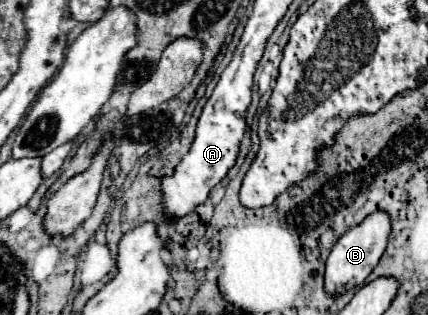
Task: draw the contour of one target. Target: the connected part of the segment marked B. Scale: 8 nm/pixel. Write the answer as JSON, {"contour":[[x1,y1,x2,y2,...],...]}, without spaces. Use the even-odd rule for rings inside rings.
{"contour":[[382,211,368,215,358,227,352,227,348,233,344,233,338,239,338,243,332,247,332,251,326,259,326,273,324,273,326,293,336,297,358,285,364,285,366,277,372,273,372,269,376,267,376,263,380,261,380,257,386,249,388,235,390,235,390,217]]}

